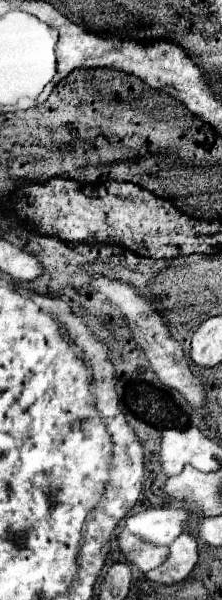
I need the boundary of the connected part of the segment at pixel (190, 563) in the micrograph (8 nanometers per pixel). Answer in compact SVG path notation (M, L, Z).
M183 532L171 546L169 546L169 558L159 568L147 572L149 580L161 582L161 584L175 584L187 578L187 574L193 570L199 558L197 540L191 532Z

